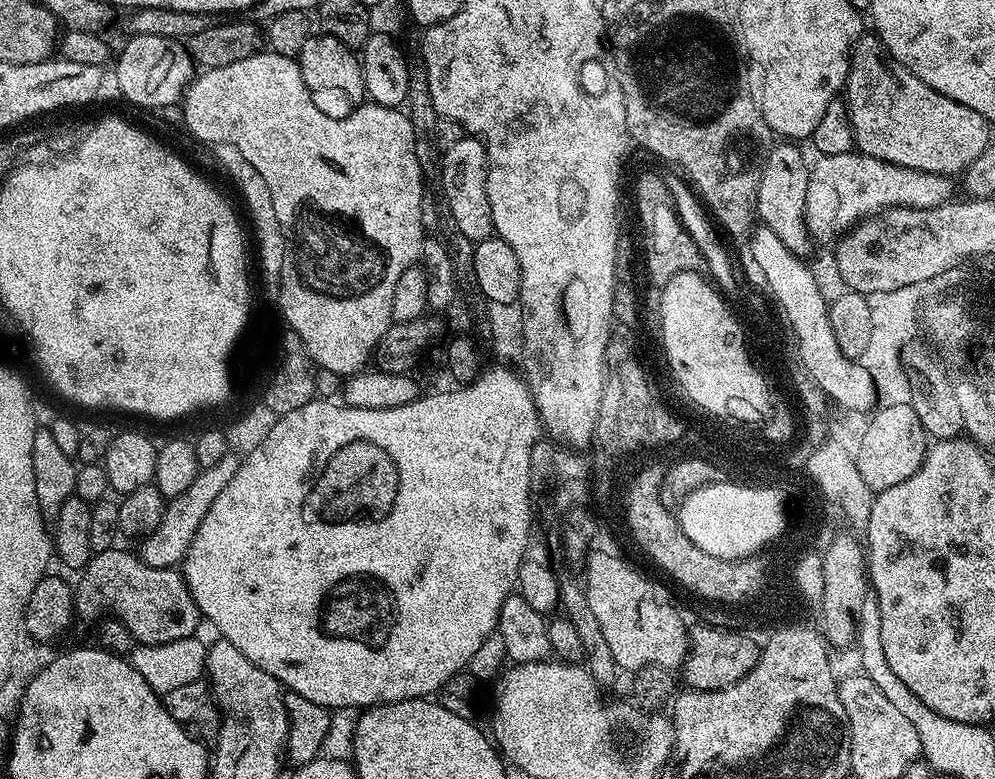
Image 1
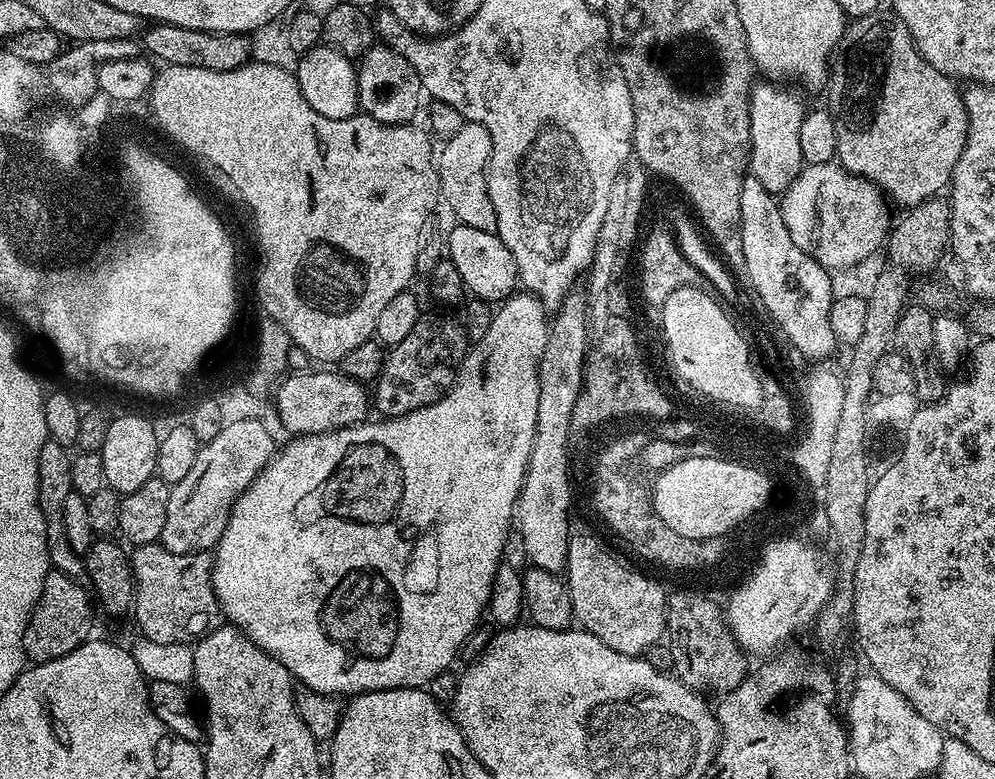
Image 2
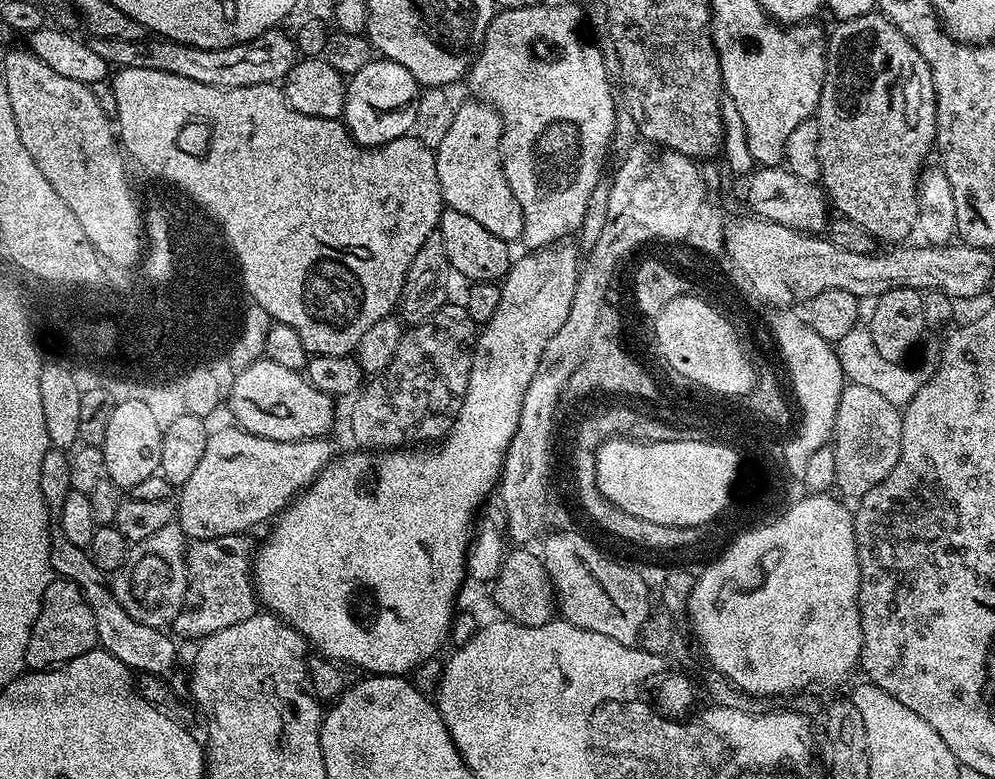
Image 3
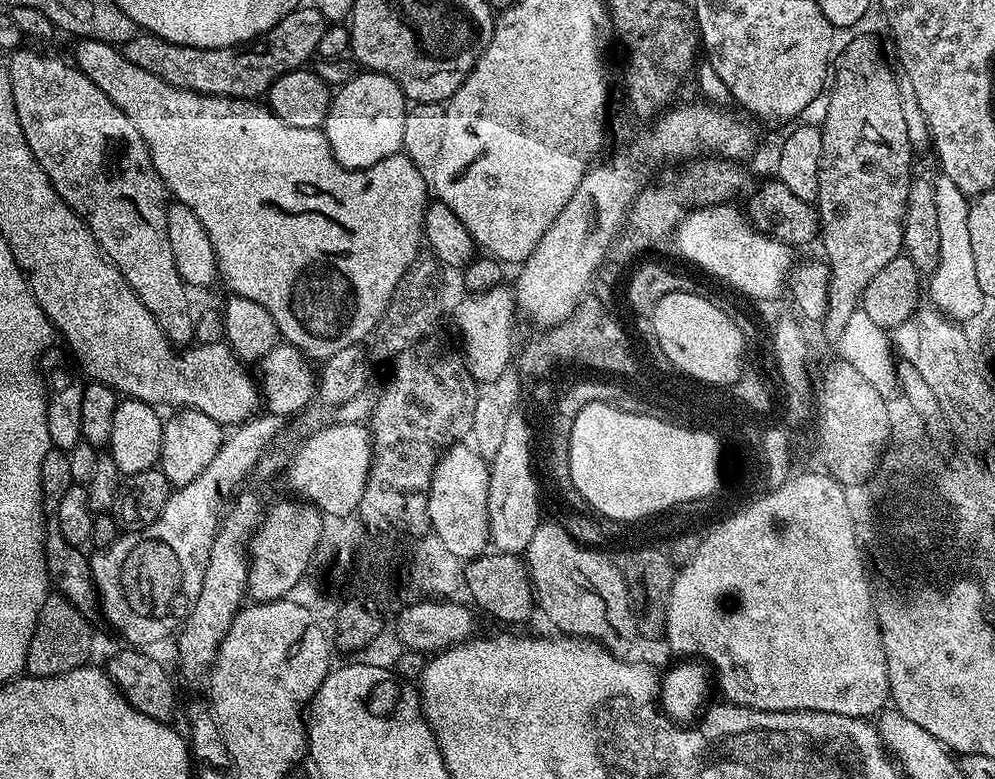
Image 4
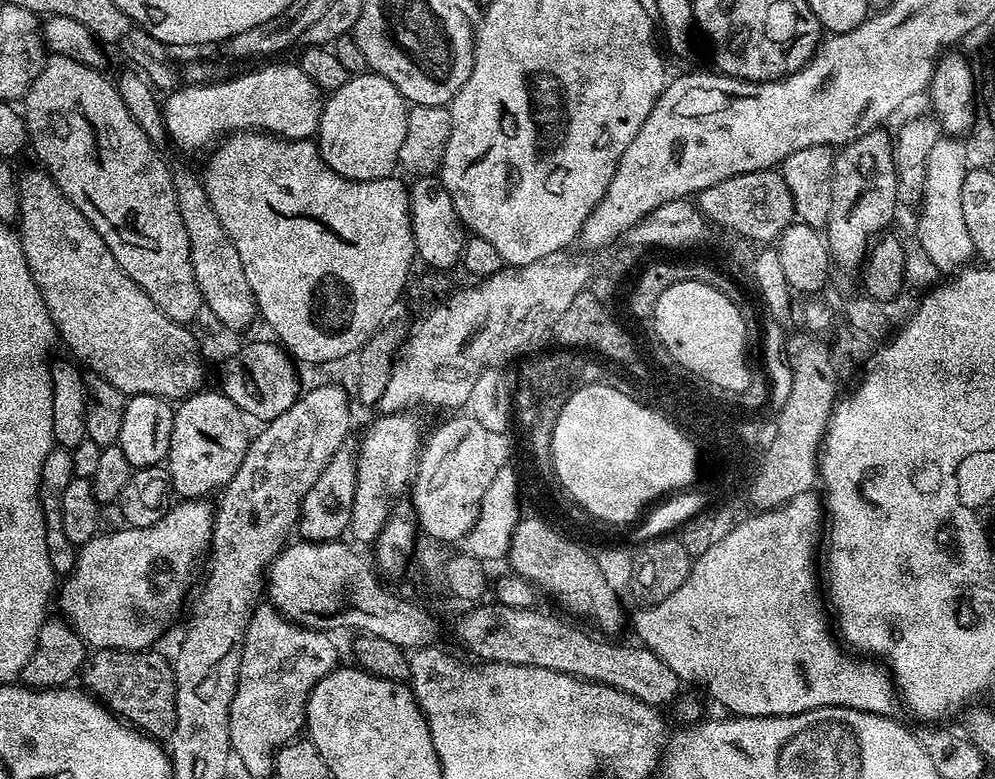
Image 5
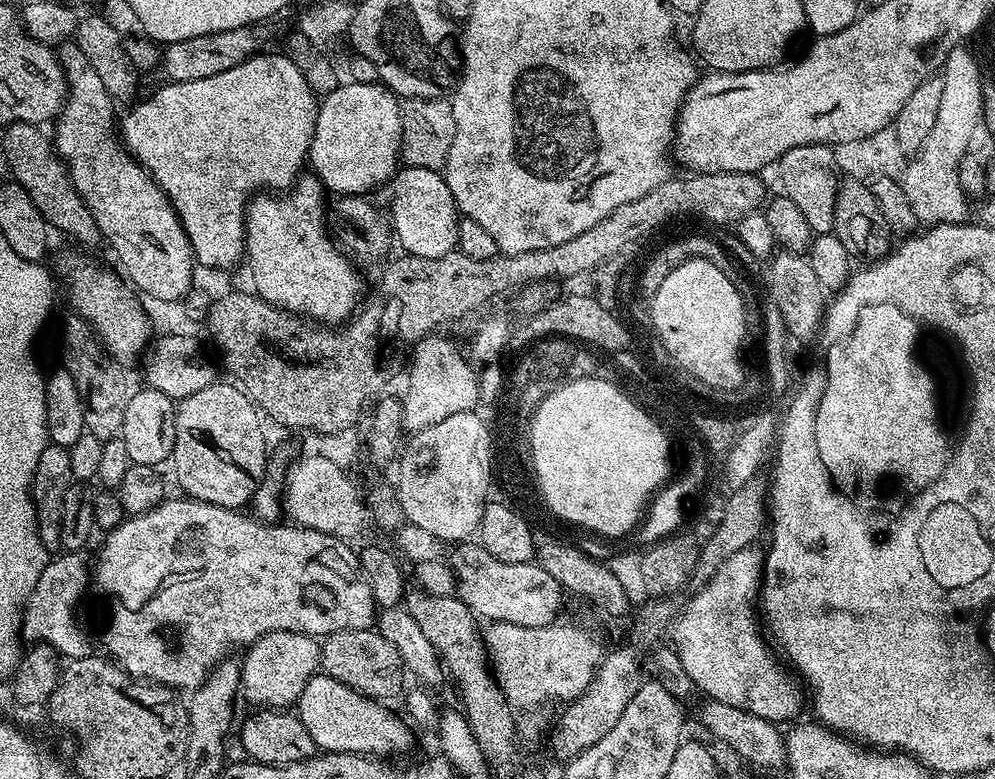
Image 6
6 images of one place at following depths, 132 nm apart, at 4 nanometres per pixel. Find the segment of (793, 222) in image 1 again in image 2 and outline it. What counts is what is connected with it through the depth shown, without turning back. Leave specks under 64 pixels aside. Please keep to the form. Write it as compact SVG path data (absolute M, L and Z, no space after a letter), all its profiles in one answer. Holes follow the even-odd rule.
M764 82L768 84L753 83L748 93L748 105L750 106L750 146L749 162L750 175L758 178L766 190L773 194L782 194L794 182L794 178L800 173L805 162L802 158L802 145L798 143L798 133L802 131L802 118L806 111L806 105L792 92L787 92L787 87L776 82Z

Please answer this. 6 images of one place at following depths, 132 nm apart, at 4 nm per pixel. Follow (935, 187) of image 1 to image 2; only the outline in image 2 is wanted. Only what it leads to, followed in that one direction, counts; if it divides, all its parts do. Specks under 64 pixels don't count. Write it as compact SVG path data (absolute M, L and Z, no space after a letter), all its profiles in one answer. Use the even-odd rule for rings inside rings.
M839 163L805 164L794 182L790 182L788 189L779 197L779 201L786 230L790 230L790 238L794 238L798 250L810 254L810 258L817 260L824 268L852 268L870 259L879 248L881 251L885 247L890 231L889 201L880 187L871 184L865 176L856 176L841 168Z

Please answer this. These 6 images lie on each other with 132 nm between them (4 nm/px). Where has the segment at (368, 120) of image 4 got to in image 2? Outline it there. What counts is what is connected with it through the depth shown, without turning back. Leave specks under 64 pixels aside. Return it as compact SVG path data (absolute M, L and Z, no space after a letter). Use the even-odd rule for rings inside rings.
M383 42L377 43L359 57L356 81L358 82L360 112L365 116L372 116L378 122L406 124L413 119L412 115L420 108L422 89L418 74L404 57L403 51L389 48Z

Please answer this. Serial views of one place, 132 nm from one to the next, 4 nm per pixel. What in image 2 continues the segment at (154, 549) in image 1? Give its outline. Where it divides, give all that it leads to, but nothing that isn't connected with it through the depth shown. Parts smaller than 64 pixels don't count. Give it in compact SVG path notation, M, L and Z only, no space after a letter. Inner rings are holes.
M244 420L225 424L220 434L208 443L201 443L200 453L194 462L190 474L182 478L182 482L171 485L170 503L166 506L166 526L162 526L159 543L166 550L176 554L186 552L208 552L220 543L222 530L228 528L230 510L238 502L238 498L254 482L254 478L272 461L278 444L272 441L273 433L261 420Z

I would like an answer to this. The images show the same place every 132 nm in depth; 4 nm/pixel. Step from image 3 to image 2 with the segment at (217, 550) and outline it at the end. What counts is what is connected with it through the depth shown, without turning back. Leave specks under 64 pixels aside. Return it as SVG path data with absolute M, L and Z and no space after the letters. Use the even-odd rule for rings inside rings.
M157 542L135 545L130 559L135 580L134 614L143 639L191 645L221 627L220 600L214 594L212 556L208 552L176 554Z

